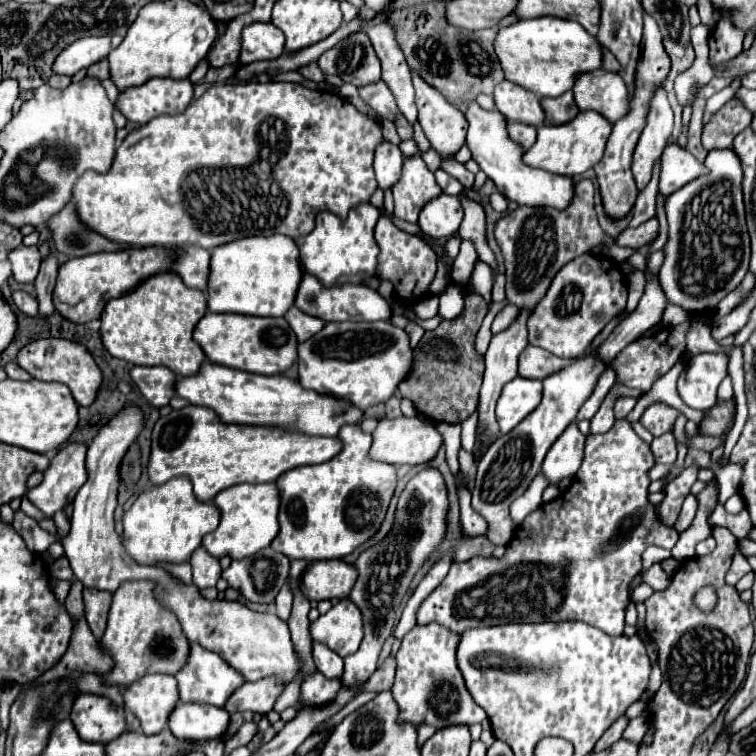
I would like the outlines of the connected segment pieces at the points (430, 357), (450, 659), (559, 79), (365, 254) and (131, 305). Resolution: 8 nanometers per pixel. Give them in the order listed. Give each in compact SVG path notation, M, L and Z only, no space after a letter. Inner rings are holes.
M466 293L466 307L458 319L442 321L434 331L426 331L414 347L412 377L400 385L402 397L416 405L416 411L436 423L462 423L478 403L478 389L484 373L484 357L474 349L478 329L488 313L482 297Z
M430 623L424 627L416 625L402 639L402 645L396 653L398 667L396 667L396 681L392 687L394 699L400 707L402 721L410 721L414 725L430 723L436 729L442 729L446 725L456 725L456 723L464 723L464 725L482 723L488 717L486 711L478 703L474 703L474 699L464 687L462 673L458 671L458 665L454 661L456 645L458 645L458 633L452 633L450 629L438 623ZM450 697L452 701L456 699L454 703L456 709L444 709L444 707L450 707ZM434 699L438 701L436 705L432 705Z
M538 17L518 21L510 27L502 27L494 41L498 59L508 81L542 97L560 97L574 87L580 73L602 69L600 43L582 29L576 21L562 21L558 17Z
M362 203L350 209L346 219L340 219L328 211L318 213L316 227L312 229L312 233L296 239L304 271L314 275L322 285L324 281L334 281L332 285L344 285L344 283L364 285L368 277L376 277L380 247L374 241L374 225L378 217L380 211L372 203ZM364 265L368 267L364 269Z
M158 273L148 277L134 291L106 303L102 321L104 347L118 359L132 365L164 365L176 375L198 375L206 355L192 339L196 323L206 315L206 297L200 289L186 287L178 273Z

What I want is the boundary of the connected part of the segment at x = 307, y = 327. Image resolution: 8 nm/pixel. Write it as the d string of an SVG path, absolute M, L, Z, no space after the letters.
M290 307L290 309L286 311L284 319L290 323L290 327L292 327L294 333L298 335L298 341L300 341L300 343L308 341L314 333L318 333L318 331L326 325L322 319L312 317L312 315L300 311L298 307Z

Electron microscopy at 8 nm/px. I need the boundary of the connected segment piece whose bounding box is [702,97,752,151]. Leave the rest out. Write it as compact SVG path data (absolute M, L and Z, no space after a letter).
M736 97L730 99L706 123L704 133L702 133L702 145L708 151L730 147L734 137L750 125L750 117L752 117L750 109L746 109L740 99L736 99Z

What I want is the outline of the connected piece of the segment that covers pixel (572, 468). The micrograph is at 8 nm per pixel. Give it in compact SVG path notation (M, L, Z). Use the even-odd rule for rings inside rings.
M574 421L550 447L542 463L542 473L550 485L558 485L562 479L574 479L584 459L584 439Z

